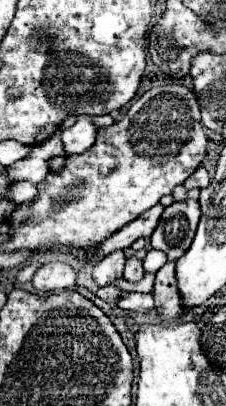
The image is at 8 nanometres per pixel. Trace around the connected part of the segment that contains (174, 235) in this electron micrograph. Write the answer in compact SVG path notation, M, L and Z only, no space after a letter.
M194 198L184 202L174 202L164 208L162 218L150 236L152 248L164 250L168 260L178 260L188 248L194 238L196 226L200 220L200 204Z

